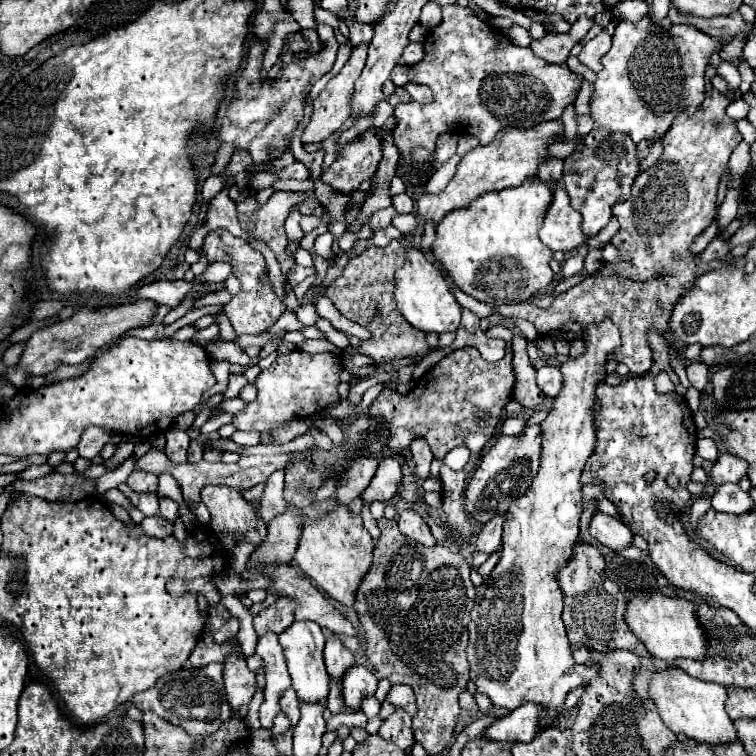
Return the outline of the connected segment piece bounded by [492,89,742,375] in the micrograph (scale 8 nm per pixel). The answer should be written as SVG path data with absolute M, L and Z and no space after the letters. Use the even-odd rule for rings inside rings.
M710 89L692 115L680 113L676 127L662 137L664 153L660 159L638 175L632 187L632 197L614 207L620 231L614 235L612 245L630 253L632 265L606 263L580 285L556 295L552 305L546 309L540 309L534 303L492 305L492 309L500 315L520 317L534 323L540 335L558 331L568 321L578 321L586 327L590 323L600 323L608 315L622 335L622 347L616 349L616 359L624 363L632 375L648 373L652 367L652 351L646 335L650 329L662 331L662 335L668 331L668 319L674 303L682 295L682 287L696 279L696 257L688 253L688 249L712 223L716 215L716 191L720 177L728 167L730 153L742 141L742 135L734 125L736 119L726 115L726 107L732 99L734 89L728 89L728 93ZM674 251L682 255L680 261L672 259Z

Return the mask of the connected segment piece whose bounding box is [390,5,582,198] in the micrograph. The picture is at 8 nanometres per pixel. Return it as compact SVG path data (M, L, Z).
M448 5L446 9L444 9L444 21L436 27L436 29L432 29L428 35L426 35L426 41L424 41L424 59L420 61L420 63L416 63L416 65L410 65L410 67L406 67L406 71L402 73L402 67L400 65L396 65L394 69L392 69L392 75L390 75L390 79L392 79L392 83L394 85L398 85L398 87L402 87L402 77L406 79L404 83L424 83L424 85L428 85L430 89L432 89L432 95L434 95L434 103L428 103L428 105L418 105L418 103L410 103L410 105L402 105L402 107L396 107L394 109L394 115L396 115L396 119L398 119L398 127L394 129L394 143L396 143L396 147L400 149L400 155L402 155L402 165L406 167L406 173L408 173L407 181L413 185L408 186L406 193L409 195L413 195L412 197L418 197L414 195L424 193L424 184L418 183L418 180L415 179L414 173L412 173L412 167L410 167L410 151L412 151L412 147L428 147L428 151L434 151L434 143L436 143L436 139L438 139L438 135L440 133L458 133L458 135L476 135L478 139L480 139L480 143L490 143L494 137L496 137L496 133L500 131L500 129L504 129L504 127L532 127L532 125L536 125L536 123L542 123L542 121L552 121L552 119L558 119L560 115L562 115L562 111L568 107L568 105L572 105L574 101L576 101L576 95L578 95L578 91L580 91L580 85L582 85L582 75L576 75L576 73L572 73L570 69L568 69L568 65L566 63L546 63L544 59L540 59L540 57L536 57L534 53L532 53L532 49L530 47L518 47L518 45L512 45L510 43L510 39L506 37L506 35L498 35L488 23L484 23L484 21L480 21L478 17L476 17L476 13L470 9L470 7L460 7L460 5Z

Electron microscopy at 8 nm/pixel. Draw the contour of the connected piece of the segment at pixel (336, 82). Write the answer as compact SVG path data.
M358 45L352 49L350 53L350 59L346 61L346 65L340 69L340 73L336 77L330 79L330 85L326 85L326 89L322 89L322 93L316 97L314 101L314 115L312 115L312 121L308 123L306 131L304 131L304 137L302 141L304 143L322 143L326 141L332 133L336 133L342 123L350 117L352 113L352 107L350 107L350 97L352 97L352 91L354 91L354 81L360 77L362 69L364 69L364 63L366 63L366 57L368 57L368 45Z

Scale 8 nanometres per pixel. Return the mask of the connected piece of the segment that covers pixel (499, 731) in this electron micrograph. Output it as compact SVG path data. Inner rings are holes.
M526 703L522 707L518 707L516 711L508 713L506 717L496 719L490 727L486 727L482 731L482 735L488 741L520 741L520 743L528 743L536 737L538 729L542 727L540 719L538 719L540 707Z

